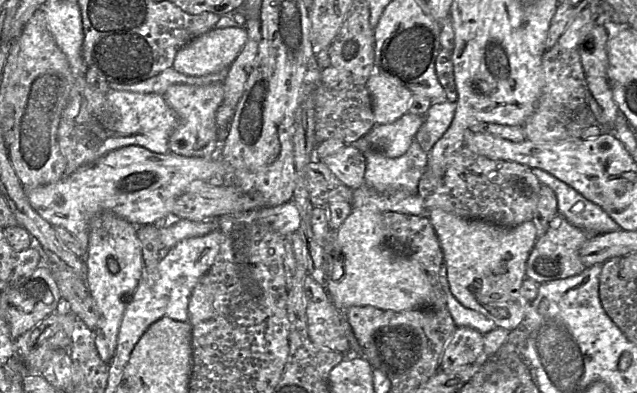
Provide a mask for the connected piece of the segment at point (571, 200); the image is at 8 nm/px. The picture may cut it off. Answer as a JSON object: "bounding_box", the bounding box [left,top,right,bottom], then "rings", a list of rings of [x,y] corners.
{"bounding_box":[531,168,621,237],"rings":[[[531,168],[539,181],[556,195],[559,214],[590,237],[621,230],[620,226],[597,204],[552,174]]]}

